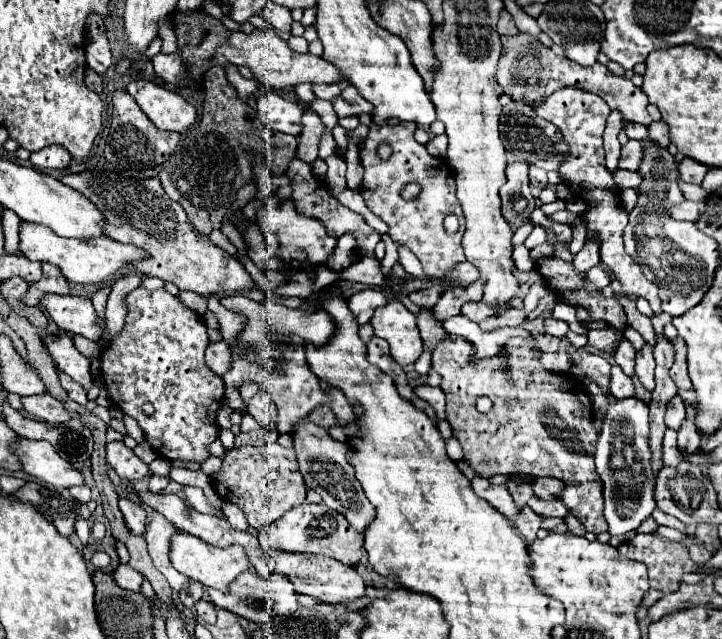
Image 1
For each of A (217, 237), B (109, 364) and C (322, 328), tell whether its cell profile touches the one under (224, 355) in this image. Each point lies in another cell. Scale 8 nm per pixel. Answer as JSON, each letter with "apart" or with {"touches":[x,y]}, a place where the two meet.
{"A":"apart","B":{"touches":[207,364]},"C":{"touches":[231,363]}}

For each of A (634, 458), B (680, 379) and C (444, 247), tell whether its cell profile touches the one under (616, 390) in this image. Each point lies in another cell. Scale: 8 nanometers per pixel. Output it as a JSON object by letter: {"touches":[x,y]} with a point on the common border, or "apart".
{"A":{"touches":[626,398]},"B":"apart","C":"apart"}

